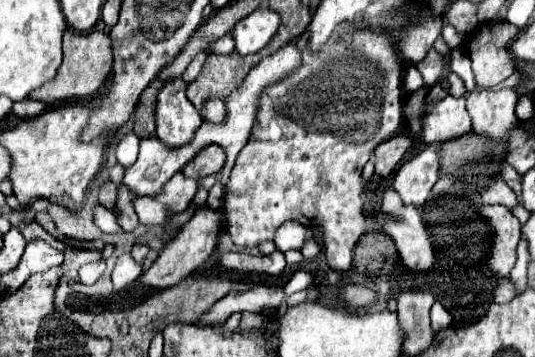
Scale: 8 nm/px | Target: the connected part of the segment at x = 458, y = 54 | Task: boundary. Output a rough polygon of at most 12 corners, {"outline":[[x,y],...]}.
{"outline":[[464,47],[451,51],[452,72],[465,83],[466,91],[477,87],[471,61]]}

